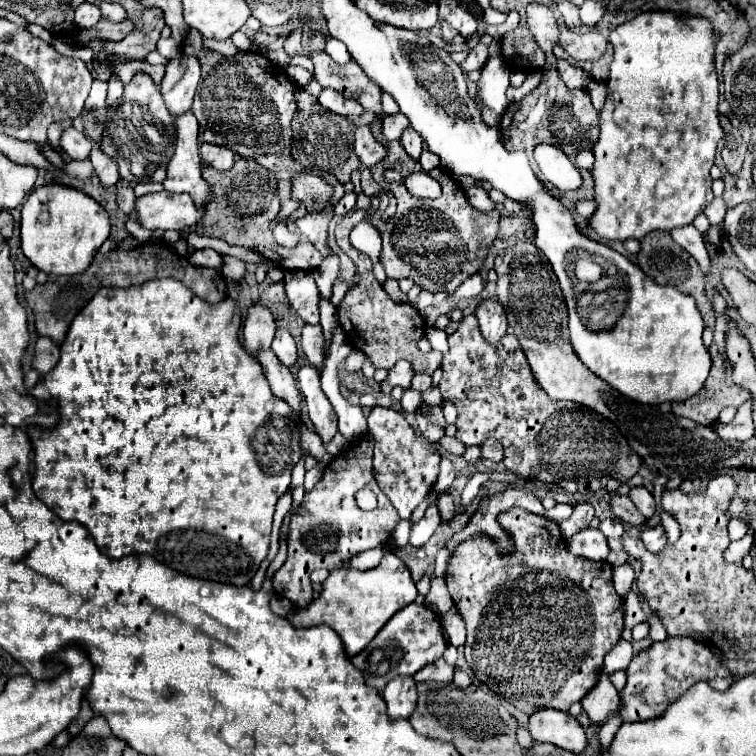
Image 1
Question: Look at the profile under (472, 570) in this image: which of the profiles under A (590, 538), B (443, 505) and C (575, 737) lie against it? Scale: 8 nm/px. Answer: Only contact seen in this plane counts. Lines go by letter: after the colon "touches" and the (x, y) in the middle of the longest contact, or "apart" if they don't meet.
A: touches (579, 555)
B: apart
C: touches (549, 707)

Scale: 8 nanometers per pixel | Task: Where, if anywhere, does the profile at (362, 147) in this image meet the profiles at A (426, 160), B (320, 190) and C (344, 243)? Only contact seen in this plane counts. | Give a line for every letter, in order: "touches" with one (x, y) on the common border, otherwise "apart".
A: apart
B: apart
C: apart

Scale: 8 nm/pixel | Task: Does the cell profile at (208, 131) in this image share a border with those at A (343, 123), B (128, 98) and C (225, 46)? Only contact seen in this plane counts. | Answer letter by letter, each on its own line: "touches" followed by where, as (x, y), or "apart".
A: touches (291, 144)
B: apart
C: touches (215, 50)

